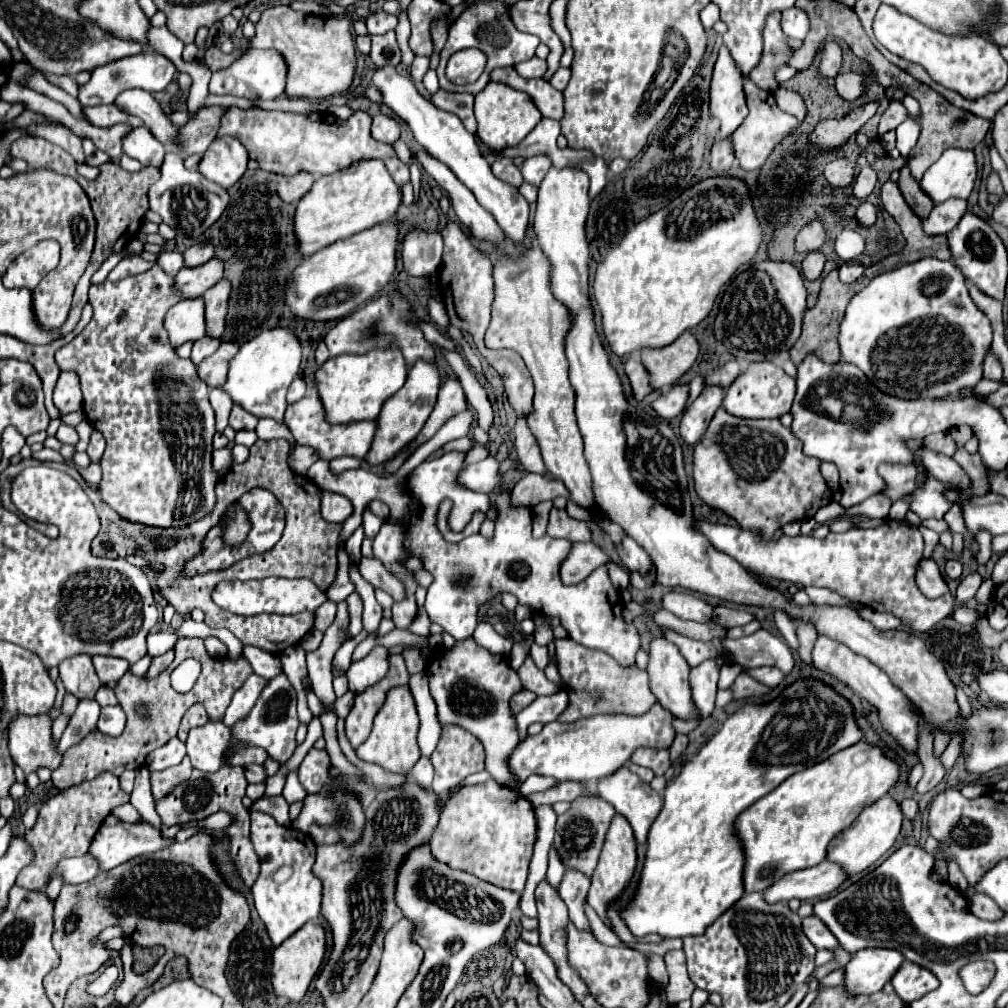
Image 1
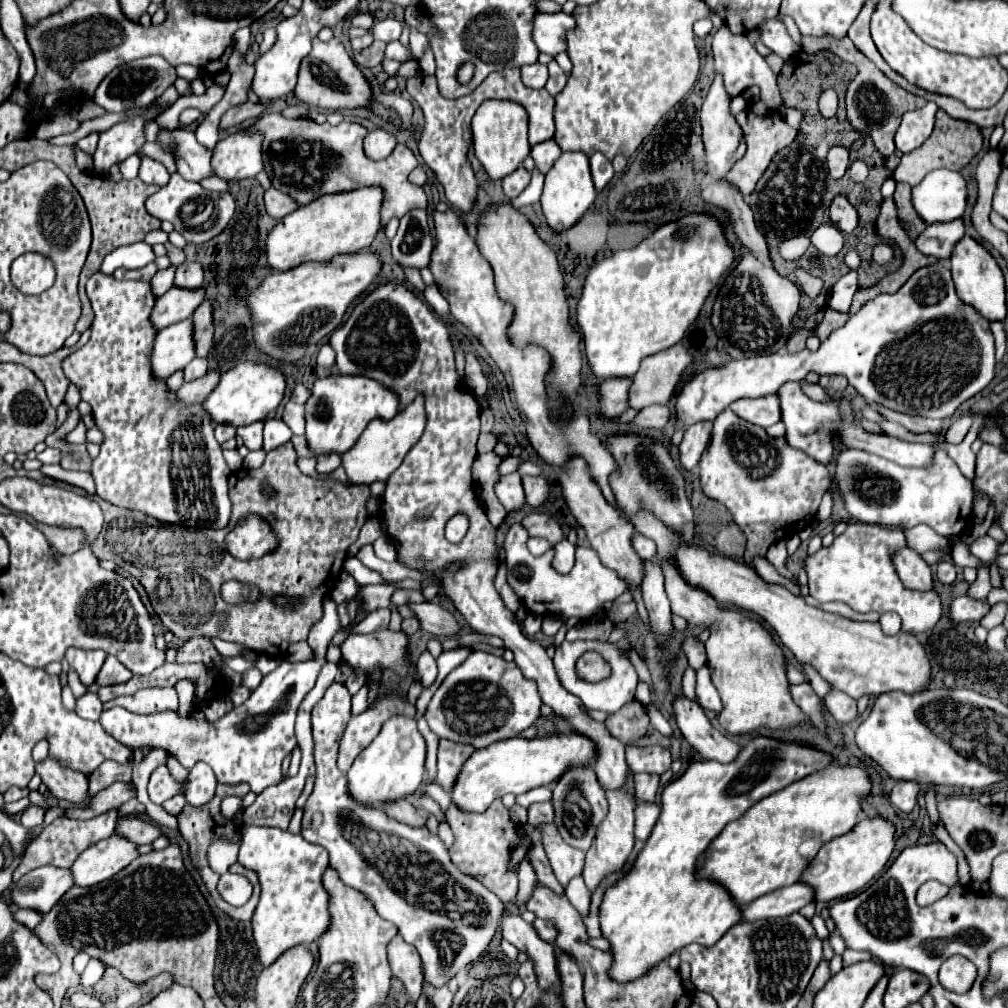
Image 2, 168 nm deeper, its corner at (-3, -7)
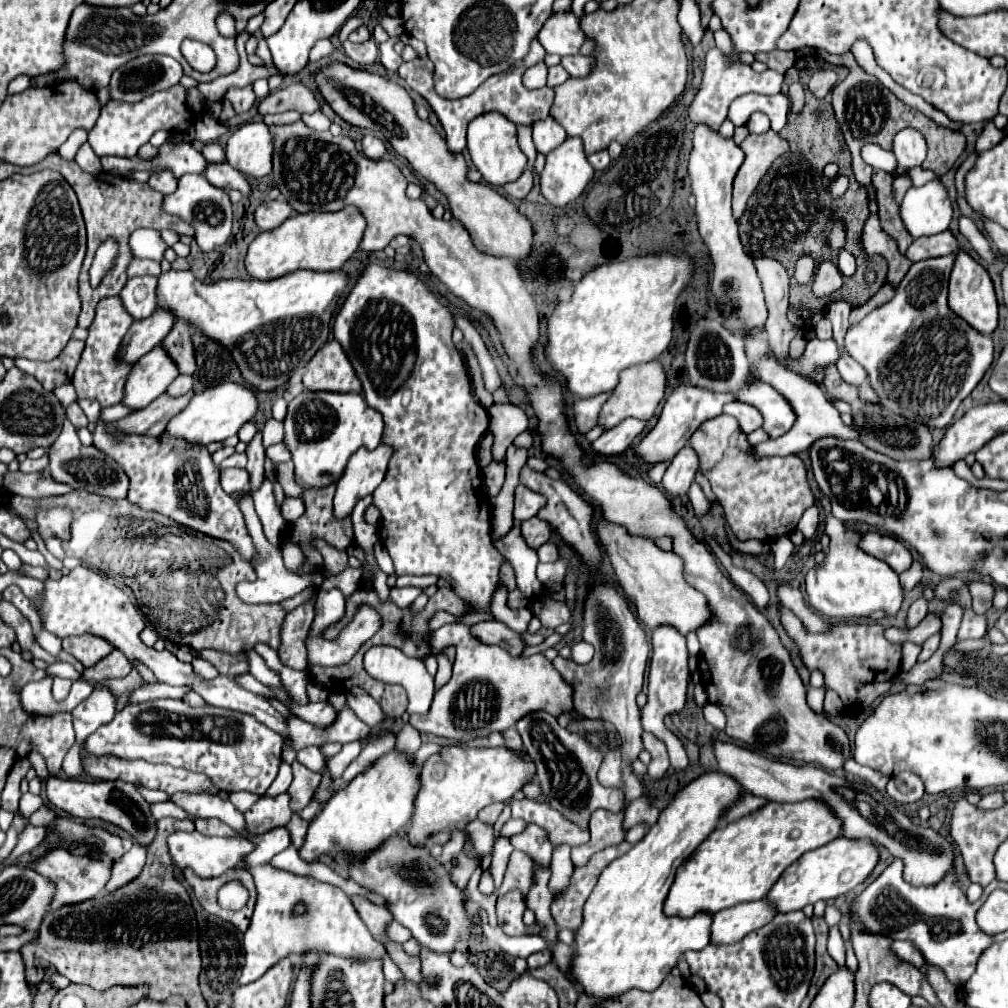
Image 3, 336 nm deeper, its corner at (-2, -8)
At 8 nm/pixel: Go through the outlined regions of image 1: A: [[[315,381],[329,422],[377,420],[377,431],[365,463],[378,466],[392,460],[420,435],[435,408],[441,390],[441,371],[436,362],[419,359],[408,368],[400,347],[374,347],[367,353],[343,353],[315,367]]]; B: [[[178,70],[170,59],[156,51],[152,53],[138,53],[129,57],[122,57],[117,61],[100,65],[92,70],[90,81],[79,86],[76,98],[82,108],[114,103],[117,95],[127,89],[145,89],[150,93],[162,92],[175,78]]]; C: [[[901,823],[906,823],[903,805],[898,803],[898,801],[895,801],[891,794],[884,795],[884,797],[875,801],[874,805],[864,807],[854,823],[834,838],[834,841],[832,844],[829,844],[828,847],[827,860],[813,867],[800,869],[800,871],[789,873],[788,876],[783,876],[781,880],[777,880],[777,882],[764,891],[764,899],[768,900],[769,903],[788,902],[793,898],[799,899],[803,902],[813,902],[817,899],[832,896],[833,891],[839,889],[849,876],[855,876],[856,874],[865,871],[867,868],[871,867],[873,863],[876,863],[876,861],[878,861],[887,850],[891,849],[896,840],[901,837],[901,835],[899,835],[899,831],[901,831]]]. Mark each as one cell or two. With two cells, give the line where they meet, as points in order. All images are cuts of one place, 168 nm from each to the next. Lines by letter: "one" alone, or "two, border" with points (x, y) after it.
A: two, border (408, 368), (404, 382), (381, 406), (377, 419)
B: one
C: two, border (827, 860), (840, 864), (848, 876)

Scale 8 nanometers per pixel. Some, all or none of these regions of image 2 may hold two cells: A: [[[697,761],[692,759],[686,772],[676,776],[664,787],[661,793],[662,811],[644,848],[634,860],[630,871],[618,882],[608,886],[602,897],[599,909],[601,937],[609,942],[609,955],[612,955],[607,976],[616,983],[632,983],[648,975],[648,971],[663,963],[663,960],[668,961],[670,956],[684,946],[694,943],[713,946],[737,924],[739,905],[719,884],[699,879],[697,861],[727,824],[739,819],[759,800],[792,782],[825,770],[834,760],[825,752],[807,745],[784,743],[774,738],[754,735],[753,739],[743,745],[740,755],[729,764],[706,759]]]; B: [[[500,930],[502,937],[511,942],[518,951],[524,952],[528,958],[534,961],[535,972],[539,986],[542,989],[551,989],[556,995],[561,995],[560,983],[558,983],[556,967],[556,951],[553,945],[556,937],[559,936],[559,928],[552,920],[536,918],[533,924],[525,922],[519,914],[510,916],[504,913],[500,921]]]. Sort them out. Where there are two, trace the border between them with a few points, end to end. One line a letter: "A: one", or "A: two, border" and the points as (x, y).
A: one
B: two, border (534, 923), (538, 934), (544, 940), (552, 943)

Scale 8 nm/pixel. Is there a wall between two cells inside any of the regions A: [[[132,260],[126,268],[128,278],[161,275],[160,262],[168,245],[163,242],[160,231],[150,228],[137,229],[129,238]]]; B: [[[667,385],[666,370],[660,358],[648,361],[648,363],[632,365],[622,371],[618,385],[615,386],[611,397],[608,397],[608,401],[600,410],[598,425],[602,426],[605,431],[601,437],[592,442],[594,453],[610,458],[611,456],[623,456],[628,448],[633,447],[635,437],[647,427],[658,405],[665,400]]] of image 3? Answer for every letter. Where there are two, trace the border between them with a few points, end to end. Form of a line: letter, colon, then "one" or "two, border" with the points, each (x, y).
A: two, border (132, 259), (149, 258), (159, 262)
B: two, border (650, 421), (648, 419), (627, 417), (605, 430)

